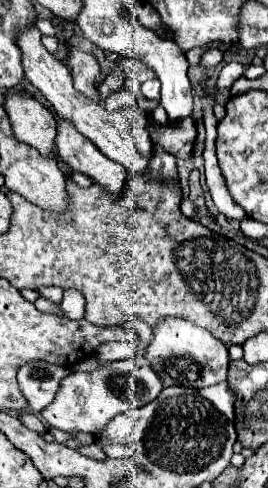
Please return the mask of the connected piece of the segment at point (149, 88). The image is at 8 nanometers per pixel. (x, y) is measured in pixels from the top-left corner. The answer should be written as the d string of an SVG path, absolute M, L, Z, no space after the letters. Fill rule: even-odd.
M154 78L154 80L144 82L144 84L140 86L140 92L142 92L142 96L148 98L148 100L158 100L158 98L160 98L160 80Z

